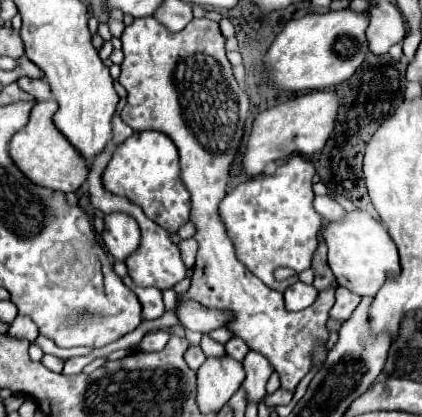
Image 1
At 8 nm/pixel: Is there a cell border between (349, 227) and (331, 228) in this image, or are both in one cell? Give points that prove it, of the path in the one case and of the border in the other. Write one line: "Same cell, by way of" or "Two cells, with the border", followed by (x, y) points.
Same cell, by way of (340, 230)

